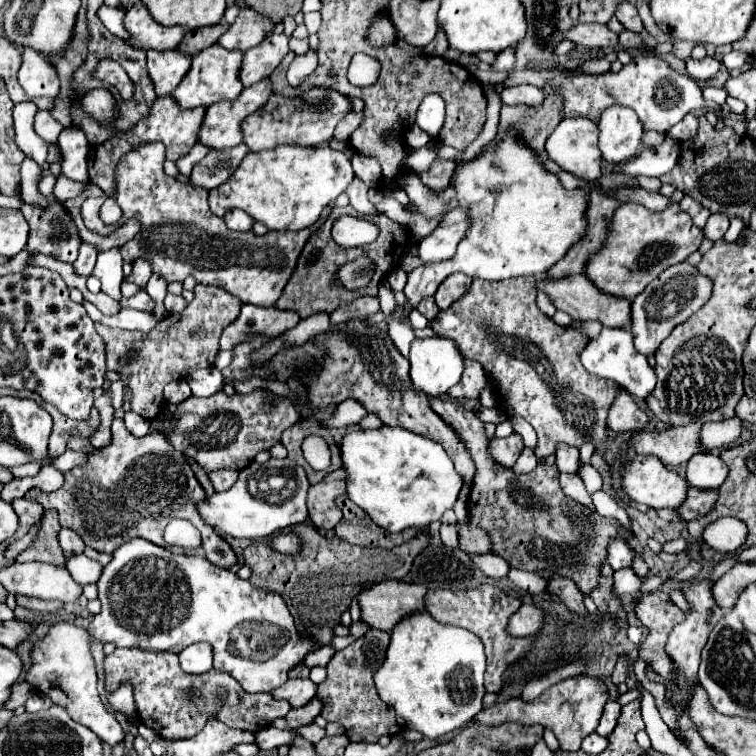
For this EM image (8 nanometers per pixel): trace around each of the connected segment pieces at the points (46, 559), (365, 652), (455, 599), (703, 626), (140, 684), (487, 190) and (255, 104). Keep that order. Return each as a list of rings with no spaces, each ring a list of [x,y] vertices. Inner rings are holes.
[[[45,511],[43,525],[41,525],[37,537],[33,539],[31,547],[27,547],[15,561],[17,563],[43,561],[43,563],[51,563],[51,565],[63,565],[65,557],[63,557],[59,541],[57,541],[59,529],[61,529],[61,525],[59,525],[57,515],[53,511]]]
[[[369,629],[363,637],[355,639],[347,649],[337,651],[327,665],[327,681],[317,687],[317,699],[323,703],[321,715],[327,721],[341,723],[349,741],[379,741],[383,735],[397,735],[405,727],[397,721],[397,713],[387,707],[375,689],[373,673],[383,663],[383,655],[389,647],[389,633],[379,629]]]
[[[479,585],[475,589],[459,589],[459,591],[427,591],[425,609],[439,619],[441,623],[451,623],[469,629],[477,637],[481,637],[487,655],[487,671],[485,671],[485,691],[497,693],[501,689],[501,675],[505,667],[515,659],[525,659],[533,649],[533,639],[517,639],[507,633],[509,617],[521,607],[521,599],[507,595],[495,585]]]
[[[687,579],[687,581],[681,581],[681,593],[689,601],[691,609],[689,609],[687,617],[679,625],[673,627],[673,631],[669,633],[669,641],[667,641],[667,653],[675,661],[675,667],[679,667],[679,675],[677,675],[677,679],[673,679],[679,685],[679,691],[675,693],[673,703],[679,705],[681,709],[685,707],[687,695],[691,693],[689,685],[697,683],[697,667],[699,667],[701,651],[703,651],[703,647],[707,643],[707,637],[713,631],[715,623],[723,617],[723,611],[715,603],[711,589],[713,589],[713,581],[709,581],[709,579]]]
[[[115,649],[105,657],[105,691],[111,693],[119,689],[121,683],[133,685],[133,699],[137,707],[139,721],[153,729],[163,739],[191,739],[205,723],[215,717],[233,729],[259,731],[255,727],[267,727],[277,717],[289,713],[291,705],[271,699],[269,693],[247,693],[243,687],[227,673],[211,669],[201,675],[183,673],[179,659],[171,651],[145,651],[145,649]]]
[[[499,143],[495,155],[481,155],[465,165],[459,165],[453,175],[455,187],[447,187],[439,193],[427,189],[417,175],[401,177],[401,189],[415,201],[411,213],[419,215],[437,215],[437,211],[447,213],[457,205],[467,205],[471,209],[471,219],[475,219],[467,237],[459,243],[453,259],[427,263],[413,269],[407,275],[407,285],[403,289],[407,303],[397,305],[392,289],[387,281],[379,286],[378,299],[380,310],[387,315],[387,333],[403,357],[409,357],[411,343],[415,341],[415,331],[409,321],[409,313],[417,309],[423,297],[434,295],[447,275],[463,271],[469,277],[479,277],[487,281],[503,281],[509,277],[531,275],[543,277],[549,267],[553,267],[567,249],[577,243],[585,233],[585,209],[587,209],[587,191],[569,191],[559,179],[545,171],[543,163],[519,147],[519,143]],[[395,307],[405,314],[405,321],[391,317]]]
[[[263,79],[263,83],[255,83],[255,87],[243,89],[231,103],[215,103],[215,107],[207,107],[197,141],[209,149],[229,149],[239,145],[243,141],[243,133],[239,133],[243,119],[263,107],[269,95],[271,81]]]

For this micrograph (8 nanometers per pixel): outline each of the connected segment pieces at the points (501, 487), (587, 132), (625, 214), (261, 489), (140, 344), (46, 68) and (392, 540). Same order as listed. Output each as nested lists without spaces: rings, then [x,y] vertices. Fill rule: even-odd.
[[[431,399],[429,403],[433,411],[453,427],[475,461],[469,509],[473,523],[481,525],[491,535],[495,555],[501,555],[515,569],[551,569],[559,575],[567,575],[577,583],[581,593],[591,593],[599,583],[601,563],[607,559],[607,543],[611,537],[619,537],[619,521],[601,517],[569,499],[559,487],[555,465],[539,461],[531,473],[523,475],[499,465],[489,453],[491,439],[485,435],[485,425],[473,411],[451,403],[451,399]]]
[[[563,119],[547,139],[547,155],[567,173],[579,179],[601,177],[601,155],[597,147],[597,125],[589,119]]]
[[[637,203],[617,207],[607,225],[607,239],[599,251],[585,263],[587,279],[605,295],[635,299],[659,273],[685,261],[701,245],[703,231],[693,225],[691,217],[681,211],[679,203],[669,203],[663,211],[649,211]]]
[[[271,457],[267,463],[249,463],[237,483],[223,493],[215,493],[211,499],[199,503],[199,515],[213,525],[219,533],[239,539],[263,539],[279,529],[305,523],[307,519],[307,491],[309,481],[305,471],[289,459]]]
[[[195,285],[195,299],[185,307],[183,315],[169,315],[159,321],[151,333],[143,333],[139,341],[139,331],[123,331],[95,325],[97,333],[105,343],[107,353],[107,369],[117,371],[121,381],[131,387],[131,411],[143,417],[153,417],[163,409],[163,387],[173,379],[187,379],[189,373],[201,367],[211,367],[219,353],[219,337],[223,327],[233,323],[239,315],[241,301],[229,295],[219,287]],[[129,347],[137,347],[137,359],[129,367],[117,367],[117,357],[129,351]]]
[[[25,47],[23,65],[19,69],[19,83],[29,97],[57,97],[59,77],[51,63],[47,63],[37,51]]]
[[[339,495],[335,499],[337,507],[343,511],[343,519],[335,527],[335,535],[351,545],[361,547],[385,547],[391,549],[395,545],[401,545],[405,541],[399,539],[399,533],[387,533],[379,525],[371,521],[367,513],[363,513],[347,495]]]

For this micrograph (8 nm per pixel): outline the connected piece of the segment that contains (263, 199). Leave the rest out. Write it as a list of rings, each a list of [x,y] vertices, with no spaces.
[[[283,145],[271,151],[247,153],[231,177],[215,191],[209,191],[209,207],[217,217],[225,217],[225,213],[231,209],[243,209],[269,229],[299,231],[311,227],[319,219],[321,211],[347,189],[353,177],[355,173],[351,169],[351,161],[341,151],[327,145]]]

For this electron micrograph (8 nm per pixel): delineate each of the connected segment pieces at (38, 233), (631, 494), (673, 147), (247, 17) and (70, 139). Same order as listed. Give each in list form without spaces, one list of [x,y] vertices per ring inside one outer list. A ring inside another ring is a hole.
[[[51,201],[47,209],[23,203],[21,213],[29,223],[27,249],[51,255],[63,263],[73,263],[77,259],[81,239],[59,201]]]
[[[635,455],[621,471],[621,489],[623,493],[637,503],[645,503],[649,507],[669,507],[675,509],[679,507],[679,503],[683,503],[685,495],[687,495],[687,481],[683,477],[677,475],[677,471],[673,471],[671,467],[663,467],[663,463],[659,463],[659,459],[655,459],[653,455]]]
[[[666,136],[664,142],[654,148],[645,148],[641,157],[635,157],[619,167],[615,167],[617,173],[625,175],[647,175],[647,177],[661,177],[669,173],[679,159],[680,141]]]
[[[247,7],[239,11],[235,23],[219,37],[219,45],[229,51],[231,49],[247,51],[259,45],[273,27],[275,27],[273,23],[267,23],[267,19],[263,19],[261,15],[257,15]]]
[[[77,127],[63,129],[59,135],[59,145],[63,153],[63,163],[61,163],[61,173],[79,183],[87,183],[87,153],[89,153],[89,141],[85,133]]]

